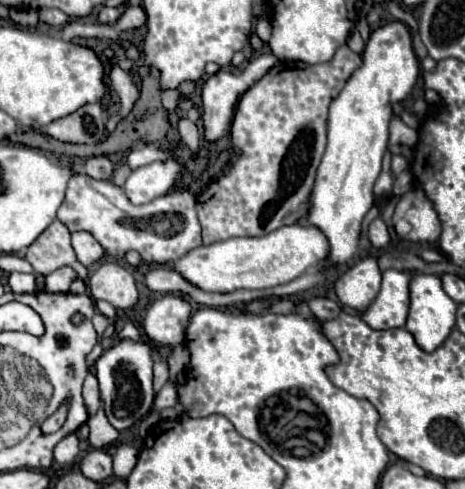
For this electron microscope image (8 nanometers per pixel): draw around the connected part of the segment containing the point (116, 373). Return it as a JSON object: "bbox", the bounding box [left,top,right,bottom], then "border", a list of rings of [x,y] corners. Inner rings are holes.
{"bbox":[96,337,154,431],"border":[[[124,337],[114,347],[104,349],[102,355],[96,359],[96,379],[98,379],[100,399],[104,403],[104,413],[110,425],[118,431],[132,427],[152,411],[152,401],[154,401],[152,353],[154,353],[154,347],[150,345],[150,341],[146,339],[132,341]]]}

